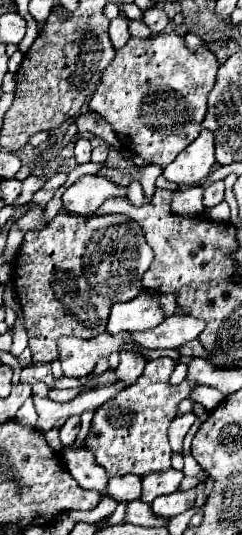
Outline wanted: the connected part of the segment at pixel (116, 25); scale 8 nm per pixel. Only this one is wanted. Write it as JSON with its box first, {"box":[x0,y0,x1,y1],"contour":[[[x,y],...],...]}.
{"box":[110,16,130,48],"contour":[[[118,16],[114,20],[110,20],[110,40],[112,40],[112,46],[116,48],[122,48],[128,38],[130,38],[130,32],[128,32],[128,18],[126,16]]]}

